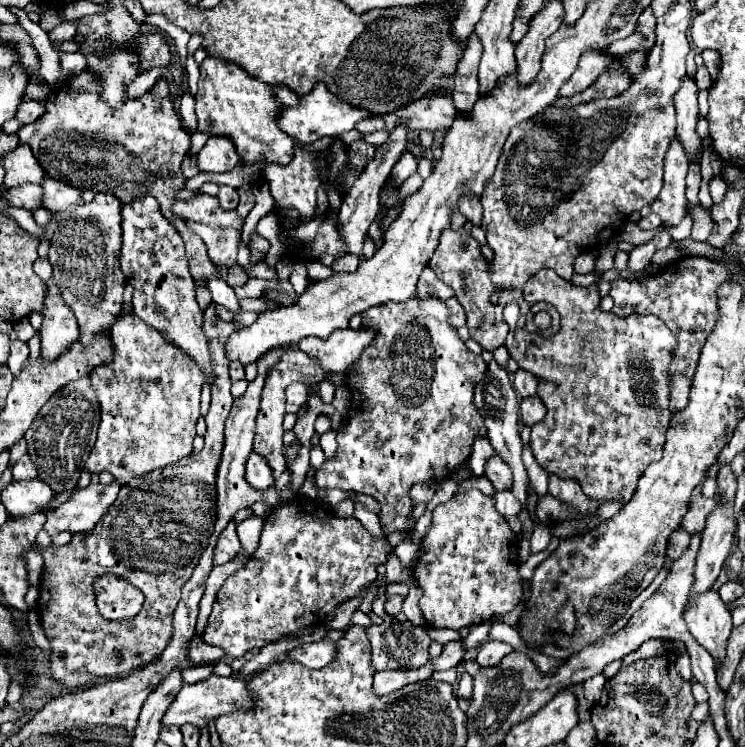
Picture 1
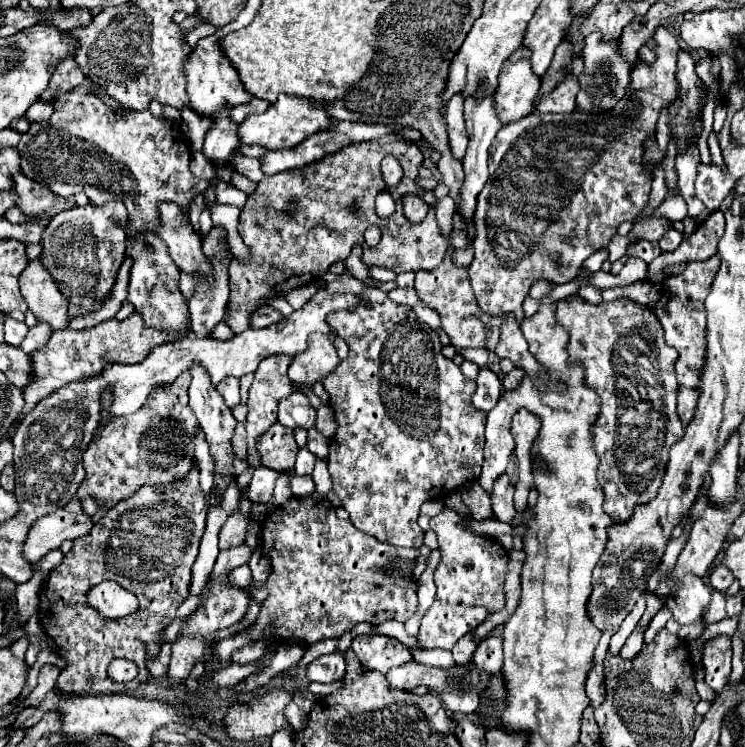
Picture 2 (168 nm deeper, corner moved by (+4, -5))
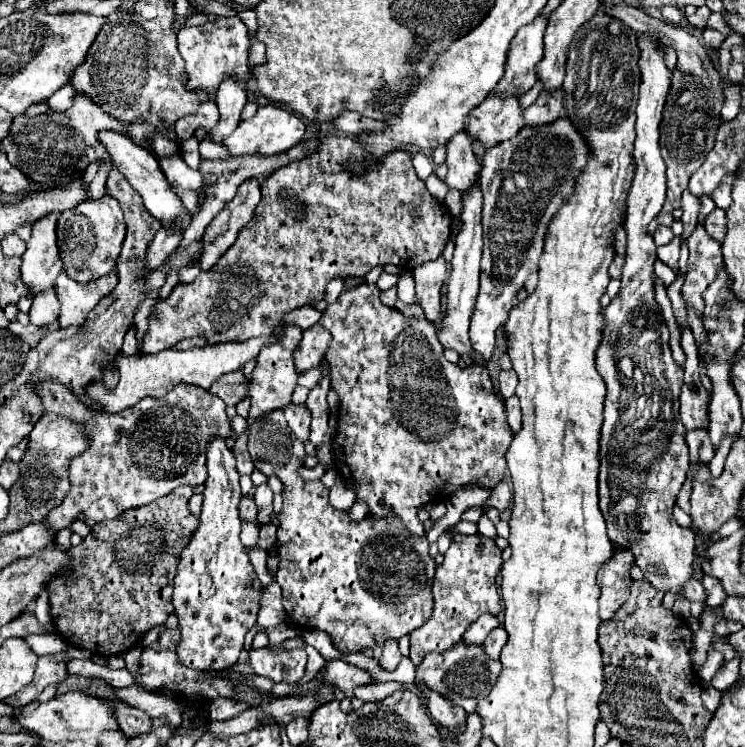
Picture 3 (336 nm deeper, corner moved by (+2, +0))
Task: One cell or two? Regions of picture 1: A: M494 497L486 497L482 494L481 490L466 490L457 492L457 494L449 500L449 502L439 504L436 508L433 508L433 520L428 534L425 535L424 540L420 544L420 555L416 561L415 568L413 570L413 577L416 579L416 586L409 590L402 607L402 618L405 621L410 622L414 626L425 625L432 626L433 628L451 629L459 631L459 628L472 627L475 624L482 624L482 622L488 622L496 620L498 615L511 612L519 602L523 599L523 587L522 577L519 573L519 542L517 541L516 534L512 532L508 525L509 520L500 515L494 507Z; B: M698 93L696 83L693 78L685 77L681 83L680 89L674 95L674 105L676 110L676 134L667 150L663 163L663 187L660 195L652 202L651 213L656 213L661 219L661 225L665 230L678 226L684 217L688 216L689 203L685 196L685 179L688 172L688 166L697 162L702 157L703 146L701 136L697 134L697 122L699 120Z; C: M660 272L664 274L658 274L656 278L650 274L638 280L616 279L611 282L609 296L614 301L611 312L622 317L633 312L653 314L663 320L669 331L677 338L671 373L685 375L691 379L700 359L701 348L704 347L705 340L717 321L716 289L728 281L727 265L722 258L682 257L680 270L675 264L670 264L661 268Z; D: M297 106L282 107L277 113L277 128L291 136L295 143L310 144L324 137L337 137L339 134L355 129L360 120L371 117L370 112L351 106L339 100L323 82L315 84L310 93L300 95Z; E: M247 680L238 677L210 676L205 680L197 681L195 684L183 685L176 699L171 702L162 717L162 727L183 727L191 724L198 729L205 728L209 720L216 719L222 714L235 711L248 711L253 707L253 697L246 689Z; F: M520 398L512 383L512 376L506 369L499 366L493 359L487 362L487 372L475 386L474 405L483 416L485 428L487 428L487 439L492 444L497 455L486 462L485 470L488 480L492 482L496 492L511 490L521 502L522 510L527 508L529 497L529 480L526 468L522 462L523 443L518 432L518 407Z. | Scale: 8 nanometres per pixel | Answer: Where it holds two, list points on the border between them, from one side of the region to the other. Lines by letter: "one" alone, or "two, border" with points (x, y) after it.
A: two, border (416, 585), (422, 591), (418, 607), (427, 624)
B: two, border (676, 136), (683, 150), (689, 164)
C: one
D: one
E: one
F: two, border (496, 455), (511, 469), (511, 490)

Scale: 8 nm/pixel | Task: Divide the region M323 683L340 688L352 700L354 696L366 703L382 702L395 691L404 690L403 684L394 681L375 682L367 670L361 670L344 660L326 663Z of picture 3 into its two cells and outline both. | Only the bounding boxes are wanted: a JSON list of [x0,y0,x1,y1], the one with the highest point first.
[[323,660,373,700],[354,681,404,703]]

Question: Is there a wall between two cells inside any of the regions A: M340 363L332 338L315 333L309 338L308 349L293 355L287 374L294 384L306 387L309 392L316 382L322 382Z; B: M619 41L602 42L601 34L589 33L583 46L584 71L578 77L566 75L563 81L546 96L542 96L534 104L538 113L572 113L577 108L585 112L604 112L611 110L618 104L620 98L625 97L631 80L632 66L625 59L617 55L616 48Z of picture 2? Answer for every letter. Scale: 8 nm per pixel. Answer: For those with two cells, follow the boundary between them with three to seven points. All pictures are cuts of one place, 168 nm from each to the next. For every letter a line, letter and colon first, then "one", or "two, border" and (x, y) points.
A: one
B: two, border (578, 77), (580, 87), (575, 97), (577, 107)

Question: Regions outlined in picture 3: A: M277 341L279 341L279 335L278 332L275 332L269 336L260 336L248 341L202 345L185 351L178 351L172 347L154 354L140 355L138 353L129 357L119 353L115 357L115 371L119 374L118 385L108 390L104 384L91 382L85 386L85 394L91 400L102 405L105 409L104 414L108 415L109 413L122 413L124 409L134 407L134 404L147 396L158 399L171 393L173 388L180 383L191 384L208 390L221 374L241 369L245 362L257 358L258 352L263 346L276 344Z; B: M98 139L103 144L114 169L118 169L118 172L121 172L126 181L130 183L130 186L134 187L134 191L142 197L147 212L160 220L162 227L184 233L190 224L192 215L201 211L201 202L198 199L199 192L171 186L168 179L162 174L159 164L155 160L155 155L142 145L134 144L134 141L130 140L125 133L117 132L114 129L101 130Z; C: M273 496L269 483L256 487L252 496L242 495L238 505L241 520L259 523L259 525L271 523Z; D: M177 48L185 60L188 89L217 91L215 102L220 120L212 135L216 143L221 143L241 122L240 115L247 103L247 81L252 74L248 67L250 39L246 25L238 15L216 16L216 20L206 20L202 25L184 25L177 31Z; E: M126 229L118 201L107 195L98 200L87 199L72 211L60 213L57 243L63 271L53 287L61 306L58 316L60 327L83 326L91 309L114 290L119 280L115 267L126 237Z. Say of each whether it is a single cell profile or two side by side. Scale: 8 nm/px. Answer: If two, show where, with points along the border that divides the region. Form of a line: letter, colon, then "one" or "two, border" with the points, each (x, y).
A: one
B: two, border (171, 186), (170, 188), (181, 199), (181, 202), (191, 215)
C: two, border (252, 495), (257, 510), (257, 522)
D: two, border (246, 81), (227, 75), (217, 85), (217, 91)
E: two, border (114, 269), (83, 284), (70, 278), (63, 270)

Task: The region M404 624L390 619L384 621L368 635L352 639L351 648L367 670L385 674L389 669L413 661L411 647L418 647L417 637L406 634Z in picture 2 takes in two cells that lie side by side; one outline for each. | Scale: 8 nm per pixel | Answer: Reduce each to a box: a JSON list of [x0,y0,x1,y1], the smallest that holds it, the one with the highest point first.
[[369,619,419,647],[352,634,413,674]]

